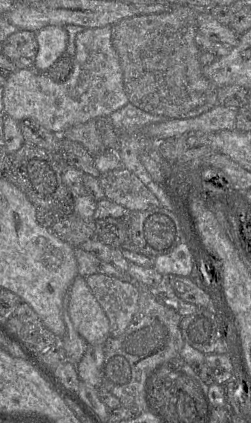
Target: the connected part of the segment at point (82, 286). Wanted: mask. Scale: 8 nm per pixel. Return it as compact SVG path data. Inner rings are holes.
M77 275L69 288L68 313L74 328L88 345L105 345L111 337L109 321L85 278Z

